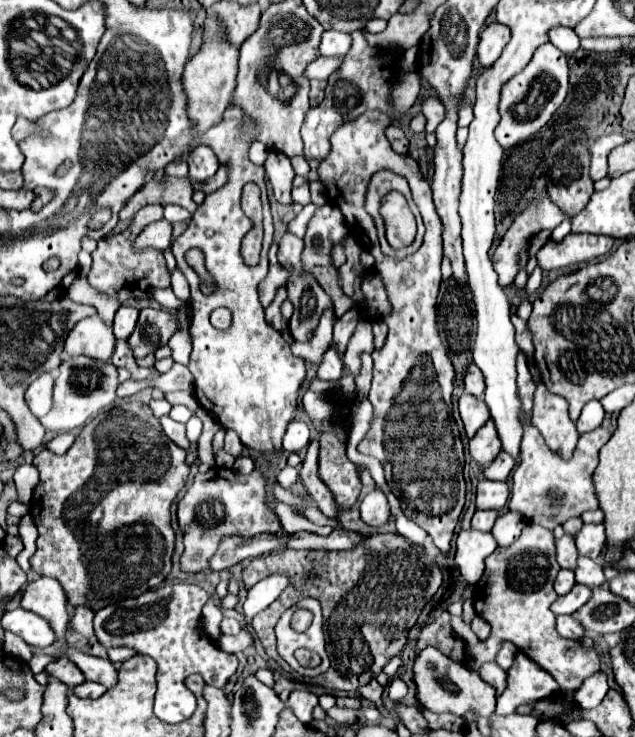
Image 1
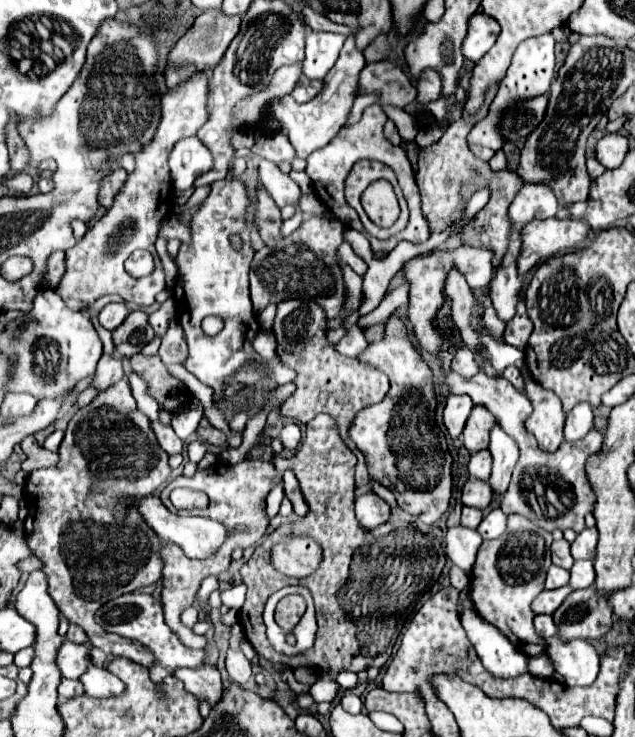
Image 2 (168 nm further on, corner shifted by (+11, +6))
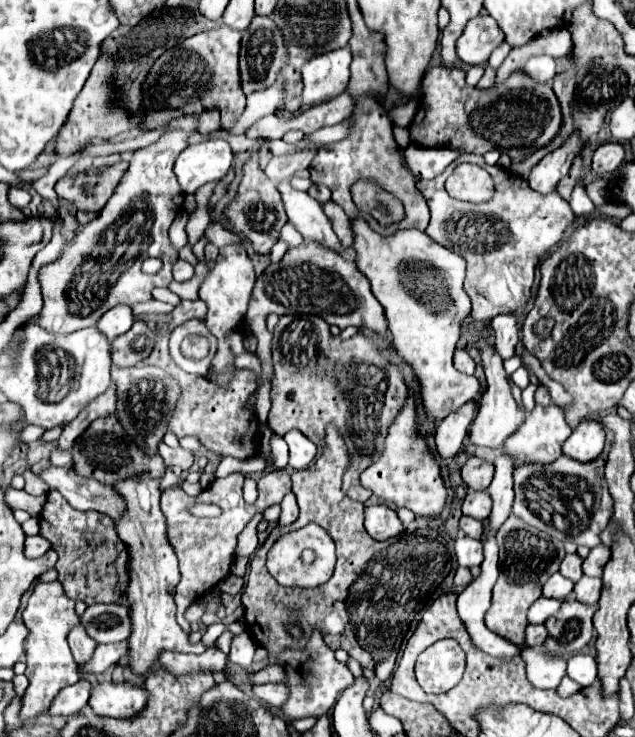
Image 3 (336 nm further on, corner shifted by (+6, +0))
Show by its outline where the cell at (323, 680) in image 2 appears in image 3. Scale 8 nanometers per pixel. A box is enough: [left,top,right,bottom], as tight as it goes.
[270,632,354,720]

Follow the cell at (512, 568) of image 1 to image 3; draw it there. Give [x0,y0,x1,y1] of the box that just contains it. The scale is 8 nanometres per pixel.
[486,514,566,646]

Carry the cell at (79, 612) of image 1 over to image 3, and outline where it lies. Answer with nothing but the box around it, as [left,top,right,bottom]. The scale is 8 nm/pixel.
[68,626,96,662]

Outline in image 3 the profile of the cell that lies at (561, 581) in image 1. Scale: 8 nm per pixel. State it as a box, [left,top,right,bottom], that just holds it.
[544,572,574,600]

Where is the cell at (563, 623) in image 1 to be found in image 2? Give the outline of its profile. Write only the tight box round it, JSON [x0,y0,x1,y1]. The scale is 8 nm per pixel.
[535,614,557,638]

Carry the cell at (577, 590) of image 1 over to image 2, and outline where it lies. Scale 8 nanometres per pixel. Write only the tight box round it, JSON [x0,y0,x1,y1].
[531,586,573,614]

